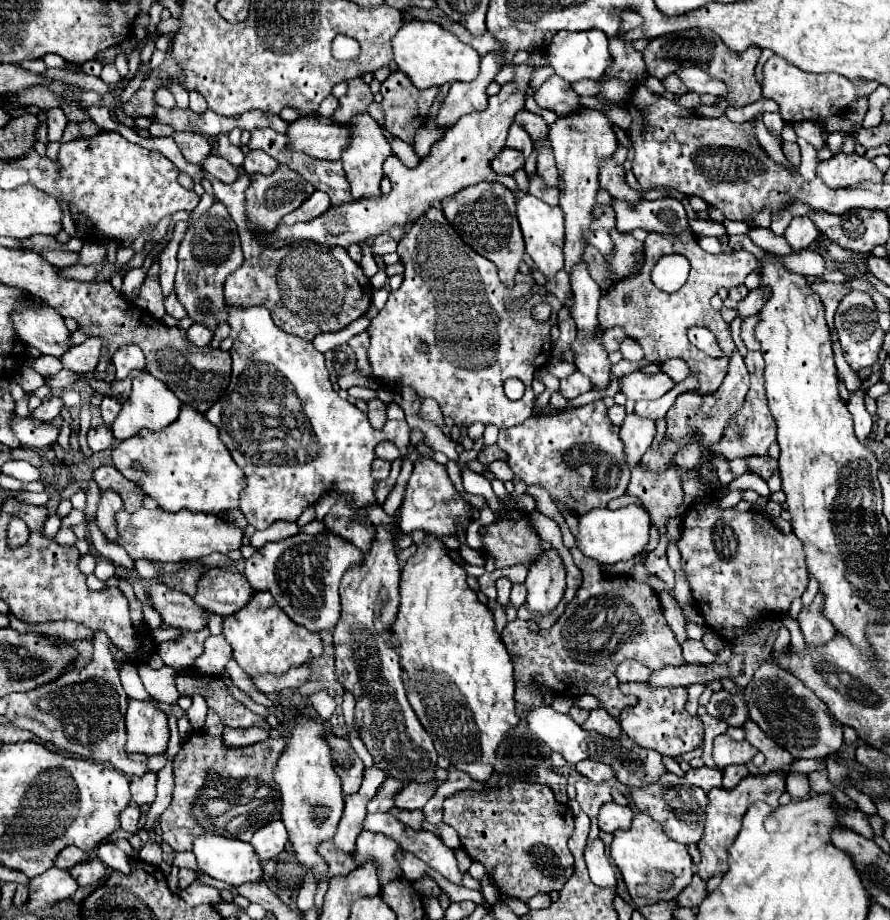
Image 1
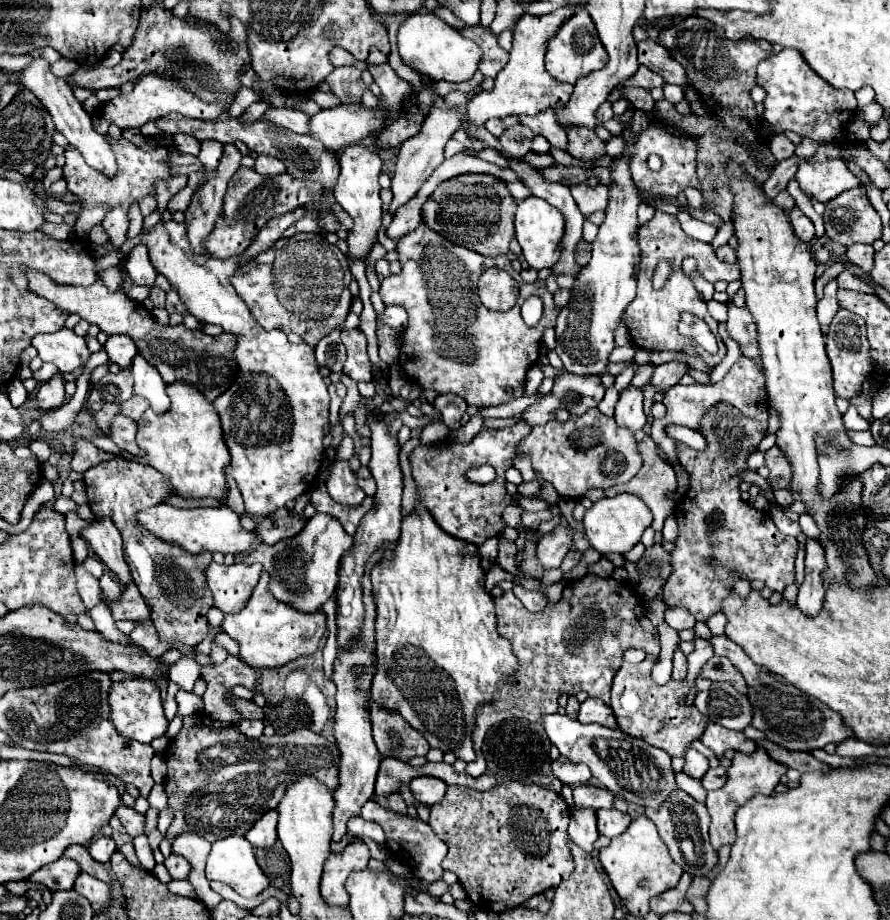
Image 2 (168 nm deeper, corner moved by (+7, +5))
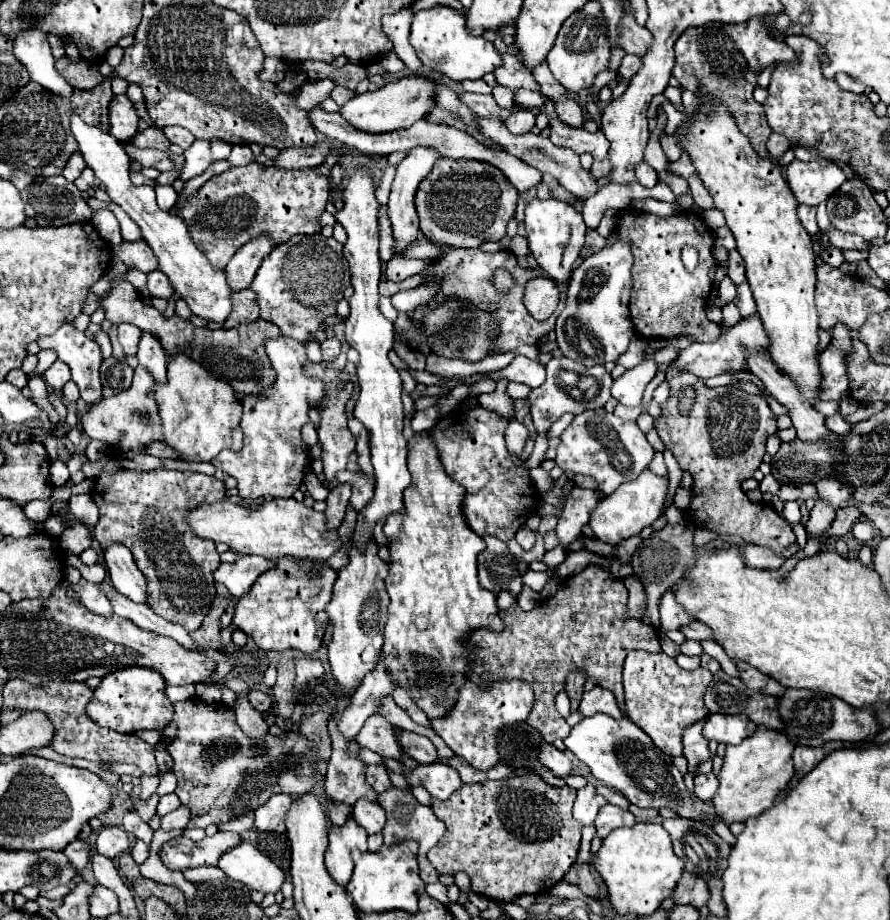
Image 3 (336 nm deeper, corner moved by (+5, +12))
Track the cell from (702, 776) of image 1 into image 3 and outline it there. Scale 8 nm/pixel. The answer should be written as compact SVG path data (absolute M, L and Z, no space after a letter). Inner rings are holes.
M697 721L689 727L685 727L683 731L683 755L689 761L689 773L697 771L697 765L711 759L711 751L709 751L709 741L701 735L703 729L703 721Z

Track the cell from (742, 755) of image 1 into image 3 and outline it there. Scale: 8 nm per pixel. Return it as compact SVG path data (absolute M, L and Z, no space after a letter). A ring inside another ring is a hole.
M715 713L709 715L703 727L703 735L707 739L715 739L719 743L731 743L739 745L745 737L751 737L755 733L757 725L747 715L723 715Z

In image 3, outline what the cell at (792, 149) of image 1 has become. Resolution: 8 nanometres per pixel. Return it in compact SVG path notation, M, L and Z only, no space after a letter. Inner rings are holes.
M771 133L769 141L767 141L767 151L769 151L769 155L771 155L773 159L779 159L787 149L791 149L789 141L787 141L783 135L779 135L779 133Z

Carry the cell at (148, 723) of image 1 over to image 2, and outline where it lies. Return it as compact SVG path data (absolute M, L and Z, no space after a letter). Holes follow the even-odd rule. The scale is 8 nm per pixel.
M133 678L125 682L113 682L109 690L109 704L111 704L111 722L119 730L121 736L137 740L137 742L151 742L165 734L167 718L163 714L159 688L153 680L147 678Z

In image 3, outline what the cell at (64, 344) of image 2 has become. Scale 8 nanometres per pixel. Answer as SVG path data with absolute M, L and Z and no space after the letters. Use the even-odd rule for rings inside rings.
M65 323L53 335L41 337L37 343L41 349L55 349L59 359L69 365L71 381L77 383L81 399L87 405L93 405L101 399L99 367L103 357L99 345L93 339Z

